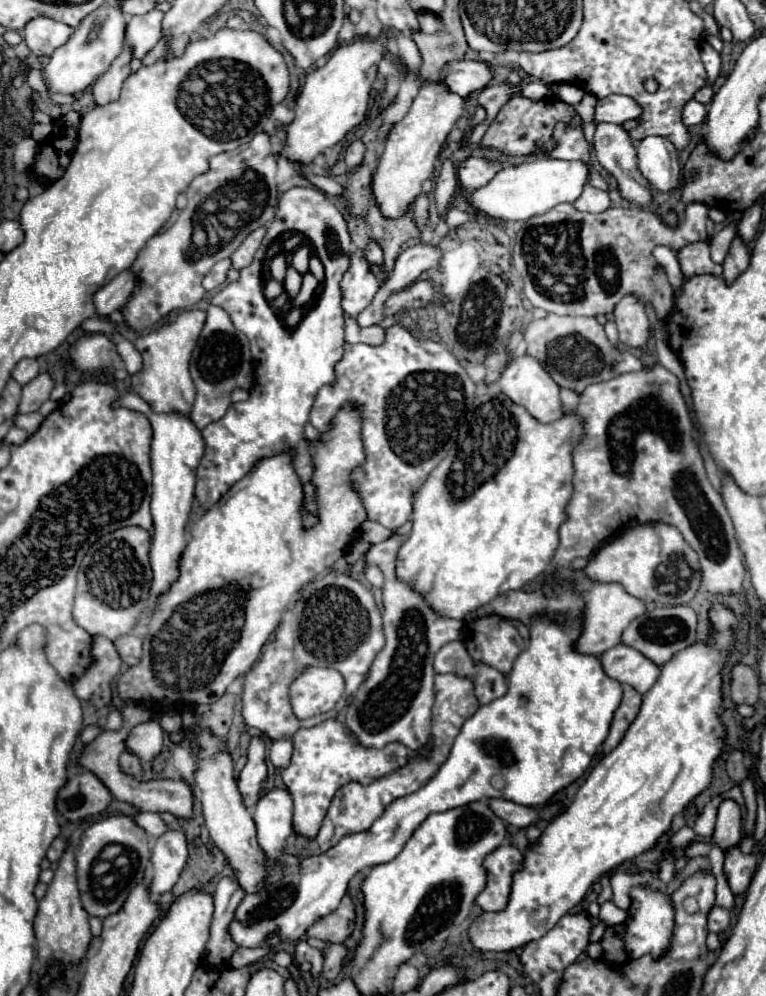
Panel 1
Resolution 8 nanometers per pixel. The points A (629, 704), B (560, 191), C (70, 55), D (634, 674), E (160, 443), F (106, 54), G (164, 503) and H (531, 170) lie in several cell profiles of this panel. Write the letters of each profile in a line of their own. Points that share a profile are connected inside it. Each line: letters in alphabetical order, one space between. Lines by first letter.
A
B H
C F
D
E G

